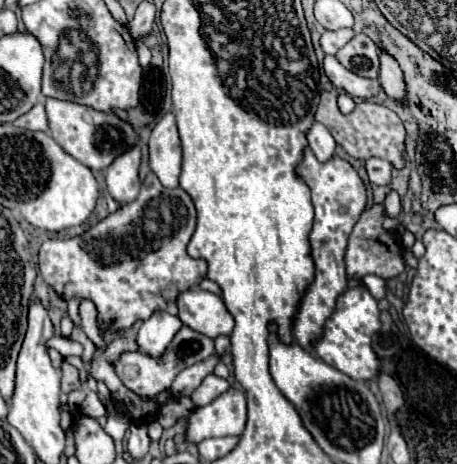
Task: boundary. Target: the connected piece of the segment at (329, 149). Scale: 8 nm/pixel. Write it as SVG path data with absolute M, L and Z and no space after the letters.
M314 120L312 126L310 126L310 130L306 132L306 140L308 140L310 150L314 152L314 156L320 162L326 162L326 160L330 160L334 156L336 142L334 142L332 134L328 132L328 128L324 124L320 124L320 122Z

